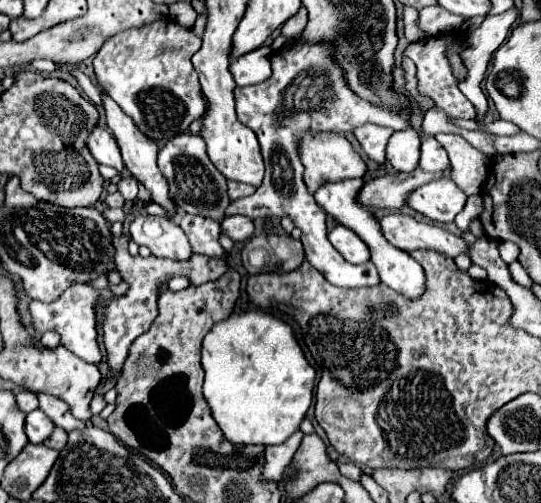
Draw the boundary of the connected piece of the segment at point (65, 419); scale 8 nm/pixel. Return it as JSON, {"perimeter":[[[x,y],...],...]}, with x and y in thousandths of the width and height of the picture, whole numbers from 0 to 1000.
{"perimeter":[[[83,779],[72,783],[72,811],[116,855],[131,859],[131,855],[150,855],[157,847],[157,839],[142,835],[131,819],[128,807],[116,795],[105,795],[102,787],[87,787]]]}

